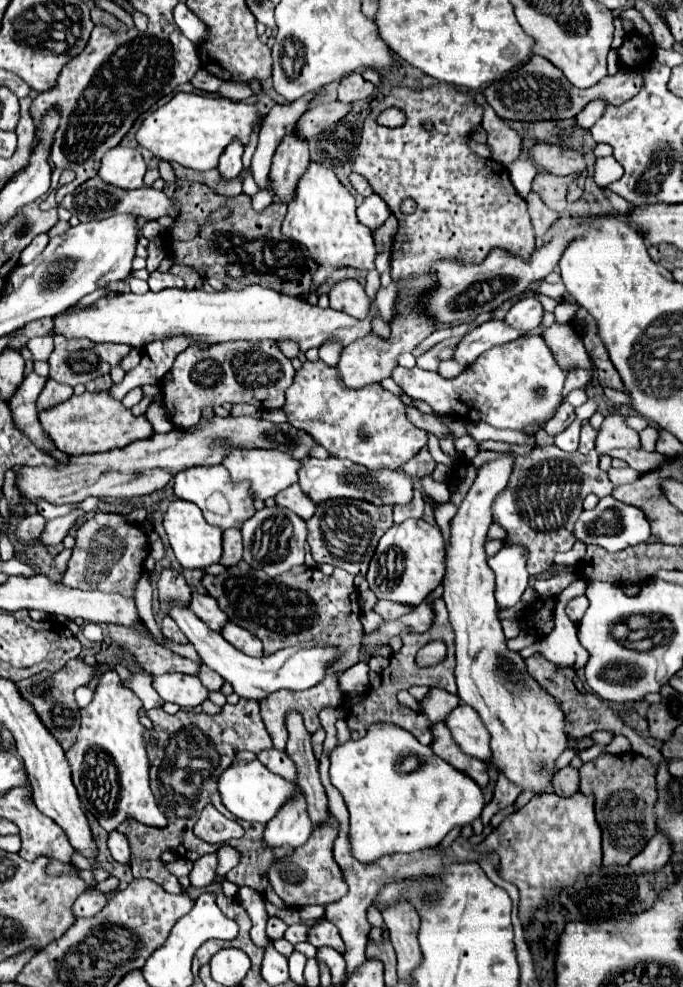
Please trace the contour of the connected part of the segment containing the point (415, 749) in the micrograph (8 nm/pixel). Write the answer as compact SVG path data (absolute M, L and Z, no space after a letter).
M375 724L361 740L349 740L335 746L331 752L331 784L343 794L349 816L351 830L349 840L353 846L353 856L359 862L375 862L385 854L395 852L417 852L437 846L453 828L471 824L479 818L485 800L481 788L463 772L443 762L429 746L417 742L413 734L395 724Z

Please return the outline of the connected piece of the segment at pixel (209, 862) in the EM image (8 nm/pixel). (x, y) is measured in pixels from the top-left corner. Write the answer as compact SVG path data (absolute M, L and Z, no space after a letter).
M217 852L201 856L193 864L193 888L205 888L207 884L211 884L217 878L217 866L219 866Z

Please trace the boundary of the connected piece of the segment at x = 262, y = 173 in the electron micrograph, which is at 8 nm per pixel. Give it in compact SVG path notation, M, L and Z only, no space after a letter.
M313 92L305 94L303 98L299 98L291 104L275 104L269 110L269 114L265 116L265 120L261 124L261 132L259 132L259 144L253 154L253 162L251 162L253 178L261 188L265 188L265 184L267 184L269 166L271 166L271 158L273 158L277 144L281 142L283 134L289 134L293 130L297 118L307 110L311 96L313 96Z

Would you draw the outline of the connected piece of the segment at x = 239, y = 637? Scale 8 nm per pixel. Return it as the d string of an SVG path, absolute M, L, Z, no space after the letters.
M227 622L227 624L221 628L221 636L223 636L229 644L233 644L237 650L245 652L247 656L257 656L257 658L261 656L261 650L263 650L261 640L259 640L255 634L247 632L245 628L239 628L235 622Z

